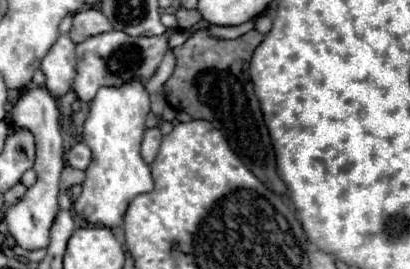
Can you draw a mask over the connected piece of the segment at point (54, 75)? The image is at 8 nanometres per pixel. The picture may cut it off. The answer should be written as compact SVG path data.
M61 34L47 56L41 60L41 70L45 74L45 88L61 98L73 88L75 78L75 44L67 34Z

